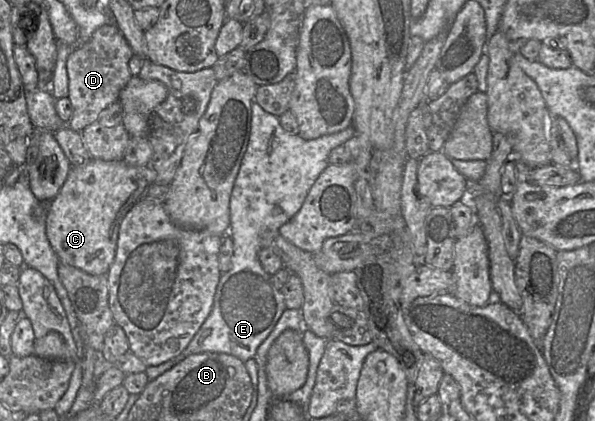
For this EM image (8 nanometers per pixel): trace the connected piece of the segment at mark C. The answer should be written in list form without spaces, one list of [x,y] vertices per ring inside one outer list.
[[[91,158],[84,165],[71,167],[60,192],[49,202],[46,219],[46,235],[59,261],[91,275],[107,274],[115,257],[120,223],[127,212],[144,197],[155,178],[156,173],[150,164],[132,167],[123,159],[103,161]]]

